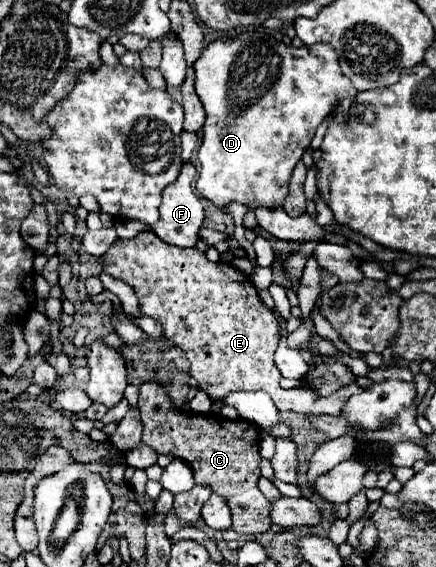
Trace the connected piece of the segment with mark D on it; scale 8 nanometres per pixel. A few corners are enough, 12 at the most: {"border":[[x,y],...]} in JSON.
{"border":[[236,38],[194,64],[200,196],[282,206],[332,104],[328,44]]}

